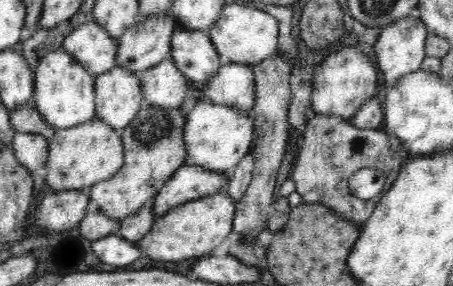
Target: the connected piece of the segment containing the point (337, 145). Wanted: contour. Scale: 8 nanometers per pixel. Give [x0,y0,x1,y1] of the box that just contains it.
[291,115,403,226]

